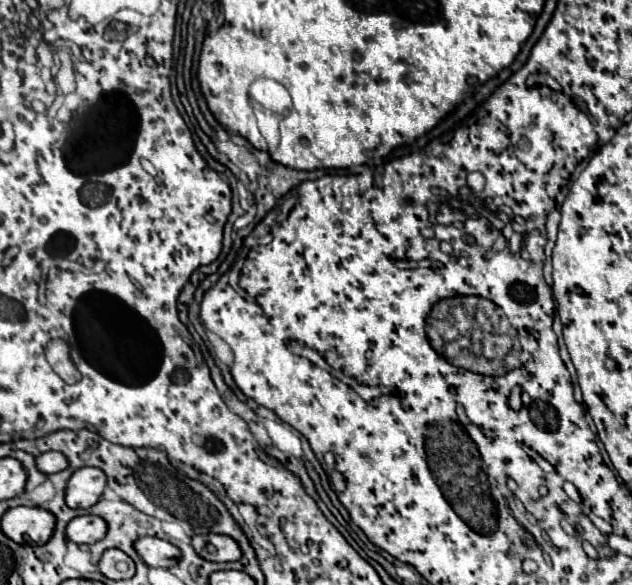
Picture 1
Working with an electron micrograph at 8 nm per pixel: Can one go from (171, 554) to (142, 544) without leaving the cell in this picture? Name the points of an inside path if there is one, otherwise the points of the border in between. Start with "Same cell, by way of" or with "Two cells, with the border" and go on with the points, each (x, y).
Same cell, by way of (157, 544)

